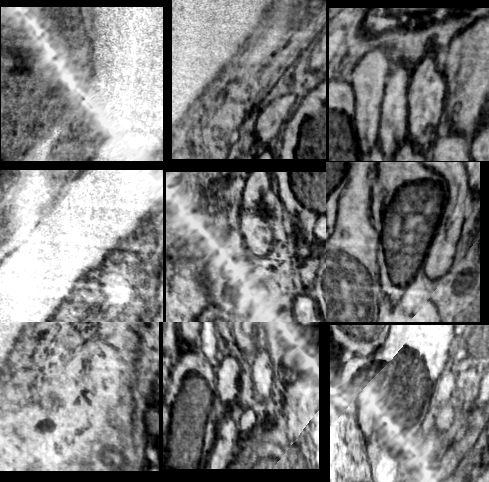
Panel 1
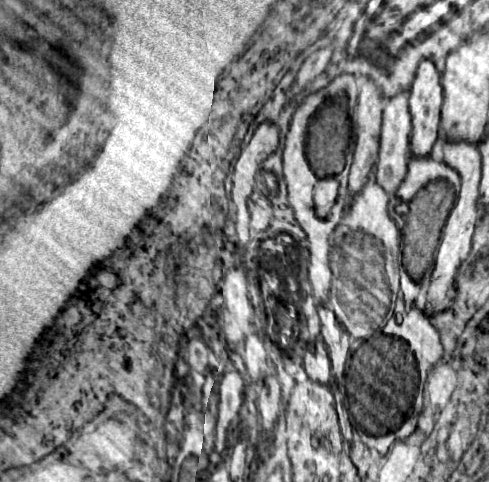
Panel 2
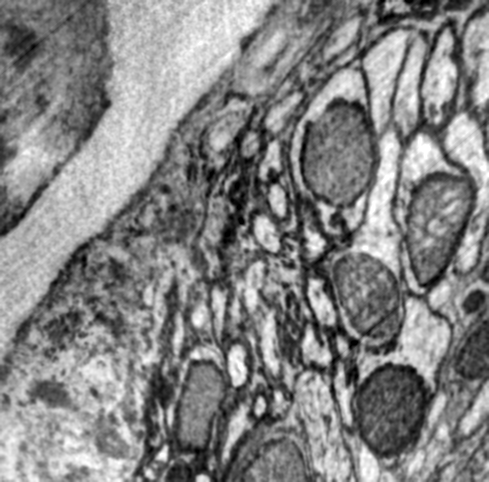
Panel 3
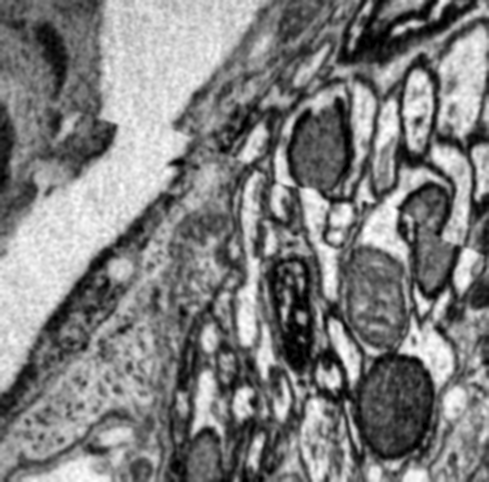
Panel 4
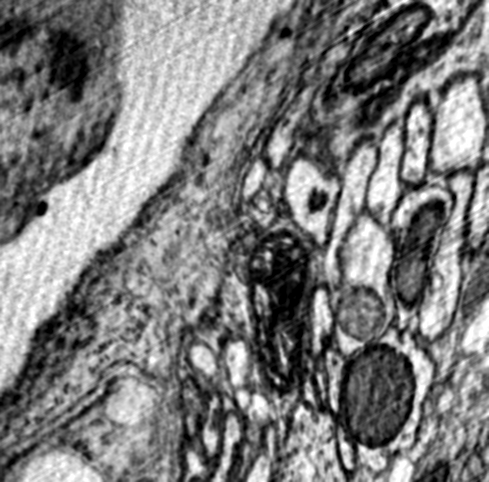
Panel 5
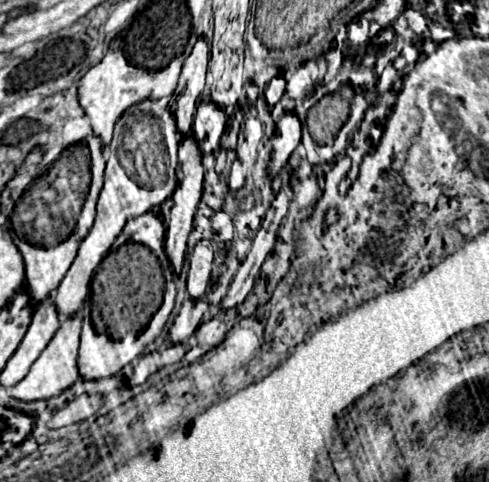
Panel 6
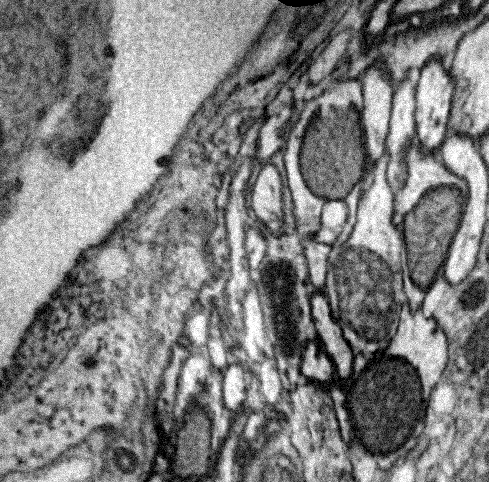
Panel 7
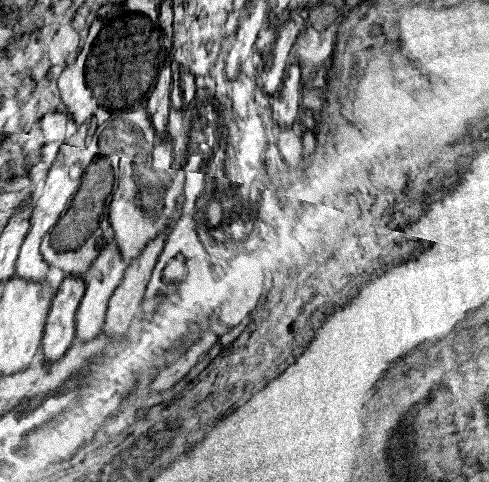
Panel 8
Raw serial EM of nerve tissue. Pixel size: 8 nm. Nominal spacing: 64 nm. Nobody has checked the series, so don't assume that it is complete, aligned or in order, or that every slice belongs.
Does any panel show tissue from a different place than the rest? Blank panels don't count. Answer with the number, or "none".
none

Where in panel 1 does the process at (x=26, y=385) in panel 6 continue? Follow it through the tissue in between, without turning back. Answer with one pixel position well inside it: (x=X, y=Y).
(x=369, y=77)

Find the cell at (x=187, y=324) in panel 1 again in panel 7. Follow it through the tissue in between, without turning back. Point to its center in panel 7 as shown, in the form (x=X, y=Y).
(x=198, y=327)

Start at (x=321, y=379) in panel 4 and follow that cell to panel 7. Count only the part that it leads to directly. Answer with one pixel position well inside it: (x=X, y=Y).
(x=318, y=368)

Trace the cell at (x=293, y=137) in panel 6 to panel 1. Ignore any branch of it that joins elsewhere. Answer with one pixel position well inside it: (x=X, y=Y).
(x=228, y=374)

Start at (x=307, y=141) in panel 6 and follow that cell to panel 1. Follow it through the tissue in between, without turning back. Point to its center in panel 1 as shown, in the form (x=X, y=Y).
(x=191, y=362)

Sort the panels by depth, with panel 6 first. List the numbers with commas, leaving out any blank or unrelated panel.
6, 3, 1, 7, 4, 2, 8, 5

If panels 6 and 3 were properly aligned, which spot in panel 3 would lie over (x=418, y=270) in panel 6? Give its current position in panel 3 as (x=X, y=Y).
(x=71, y=269)

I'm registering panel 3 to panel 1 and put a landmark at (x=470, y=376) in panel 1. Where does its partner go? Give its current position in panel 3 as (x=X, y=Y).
(x=465, y=390)

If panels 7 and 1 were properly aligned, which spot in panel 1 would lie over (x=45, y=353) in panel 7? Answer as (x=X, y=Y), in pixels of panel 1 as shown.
(x=39, y=358)

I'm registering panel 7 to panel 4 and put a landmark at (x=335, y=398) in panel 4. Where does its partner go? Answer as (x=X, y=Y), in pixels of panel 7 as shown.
(x=324, y=394)

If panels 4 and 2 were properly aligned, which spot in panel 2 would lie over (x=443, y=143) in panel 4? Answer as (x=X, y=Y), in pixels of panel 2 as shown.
(x=454, y=132)

